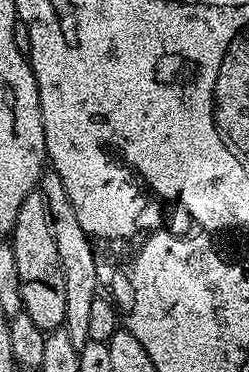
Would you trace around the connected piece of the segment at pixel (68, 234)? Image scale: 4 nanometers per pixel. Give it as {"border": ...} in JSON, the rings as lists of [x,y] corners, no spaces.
{"border":[[[51,169],[41,172],[39,190],[47,205],[49,214],[49,231],[55,237],[55,253],[59,253],[59,265],[63,269],[63,297],[65,298],[65,321],[63,330],[67,337],[71,337],[71,345],[78,349],[90,342],[87,324],[91,317],[91,301],[99,297],[99,284],[97,281],[97,266],[93,244],[83,233],[79,219],[71,201],[67,197],[67,189],[63,189],[63,181]]]}

